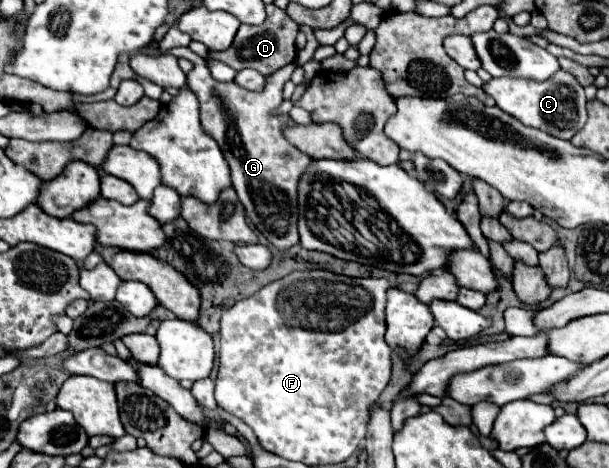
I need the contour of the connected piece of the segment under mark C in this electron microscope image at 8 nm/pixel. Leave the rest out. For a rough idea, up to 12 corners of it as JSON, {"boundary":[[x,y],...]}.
{"boundary":[[490,79],[502,111],[558,139],[586,123],[584,87],[552,79]]}

